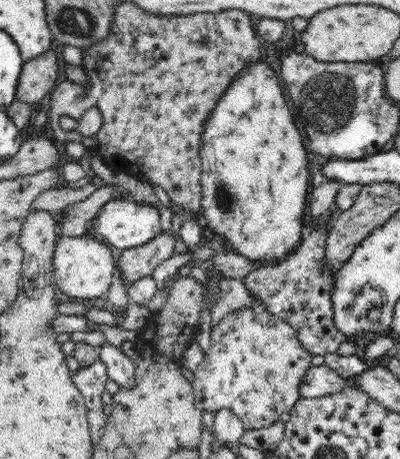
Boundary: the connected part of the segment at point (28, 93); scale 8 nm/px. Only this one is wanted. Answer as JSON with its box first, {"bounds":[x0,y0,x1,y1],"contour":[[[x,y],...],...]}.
{"bounds":[15,49,58,104],"contour":[[[51,49],[22,64],[15,98],[19,102],[38,104],[58,80],[58,60]]]}

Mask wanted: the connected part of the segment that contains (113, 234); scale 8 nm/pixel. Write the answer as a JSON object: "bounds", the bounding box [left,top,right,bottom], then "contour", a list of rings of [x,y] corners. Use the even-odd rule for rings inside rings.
{"bounds":[95,199,162,250],"contour":[[[132,199],[109,200],[98,212],[95,222],[96,233],[99,237],[112,244],[118,250],[144,246],[162,232],[160,229],[160,216],[158,210],[150,205],[138,205]]]}

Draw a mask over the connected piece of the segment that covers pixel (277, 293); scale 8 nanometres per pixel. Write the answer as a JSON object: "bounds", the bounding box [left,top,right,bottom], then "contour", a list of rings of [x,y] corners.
{"bounds":[241,230,345,356],"contour":[[[324,230],[312,234],[307,234],[299,244],[297,251],[291,254],[287,259],[277,265],[268,264],[248,272],[241,280],[252,299],[256,301],[255,309],[266,310],[275,317],[286,321],[295,328],[296,336],[302,345],[304,351],[311,355],[326,356],[332,354],[338,349],[338,346],[345,342],[344,334],[334,328],[332,321],[332,307],[330,306],[330,290],[334,286],[334,276],[328,271],[322,271],[322,258],[324,258],[324,246],[326,246],[327,233]]]}

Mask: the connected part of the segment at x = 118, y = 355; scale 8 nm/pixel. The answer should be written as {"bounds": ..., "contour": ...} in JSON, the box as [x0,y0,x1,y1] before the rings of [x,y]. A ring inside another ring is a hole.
{"bounds":[99,342,135,390],"contour":[[[106,342],[99,348],[99,358],[105,363],[109,380],[116,382],[120,388],[130,390],[135,387],[135,363],[120,348],[115,348]]]}

